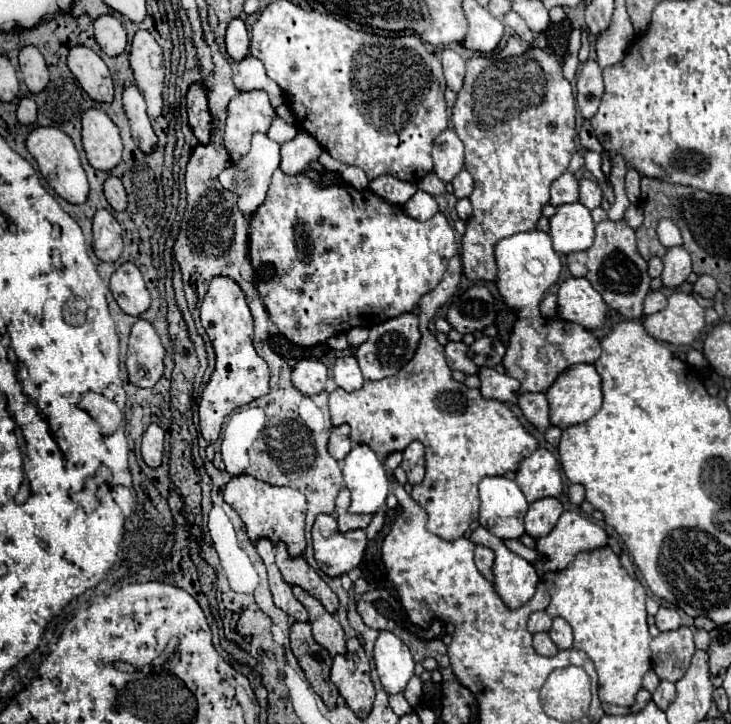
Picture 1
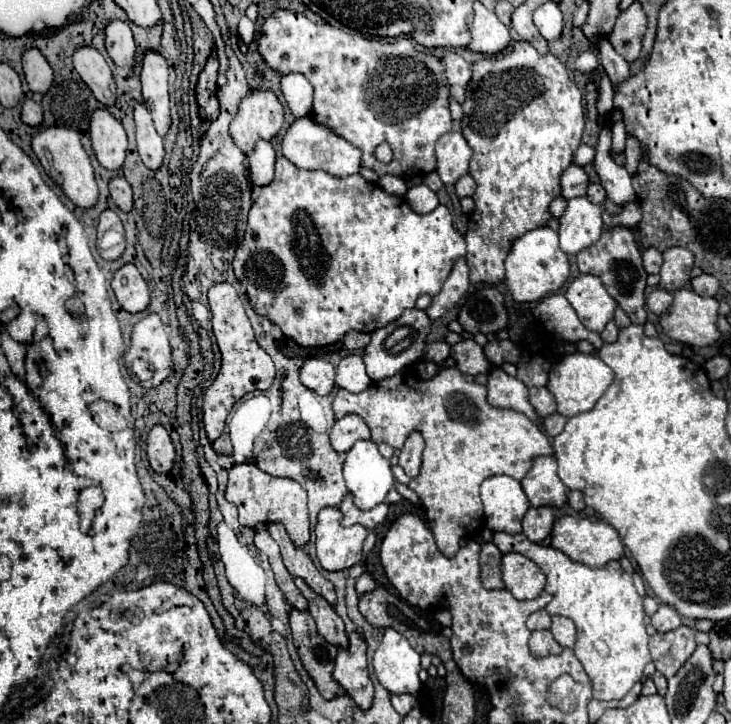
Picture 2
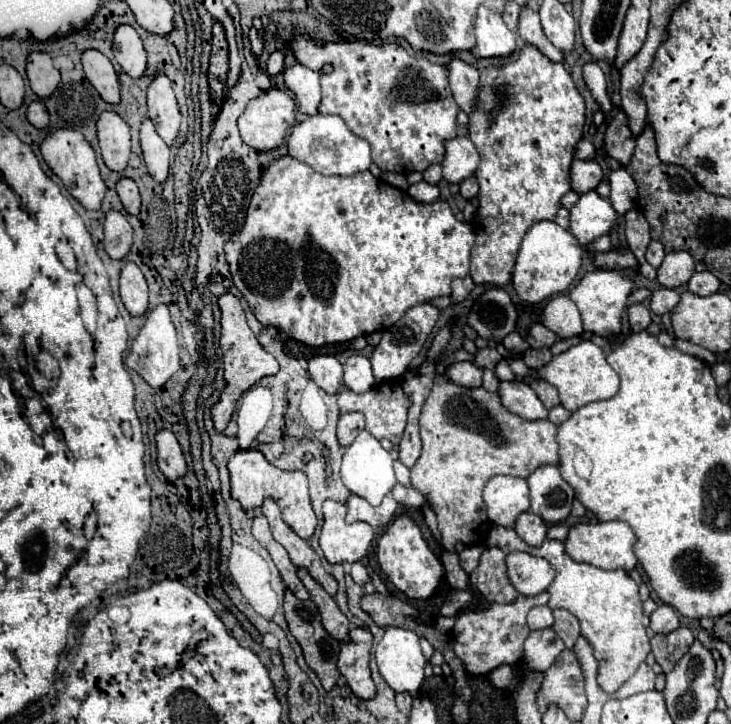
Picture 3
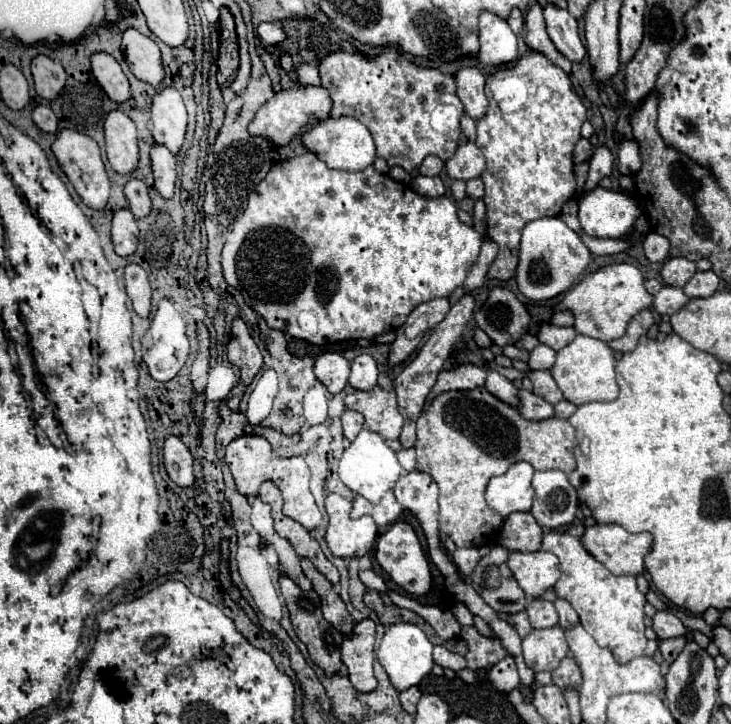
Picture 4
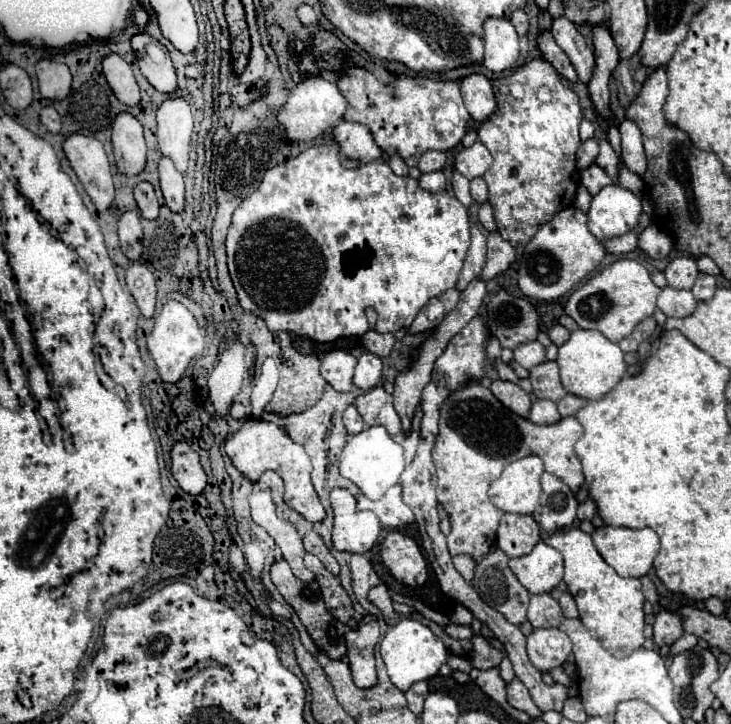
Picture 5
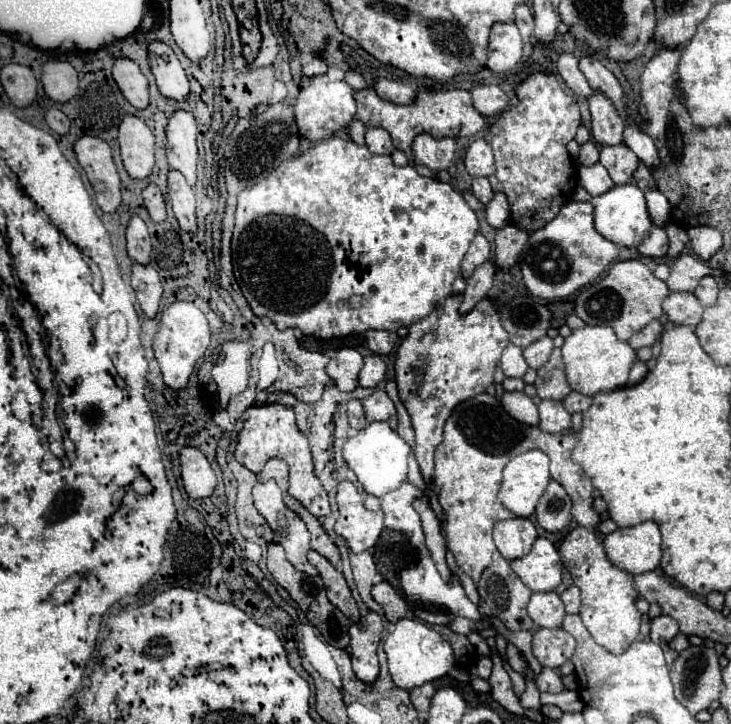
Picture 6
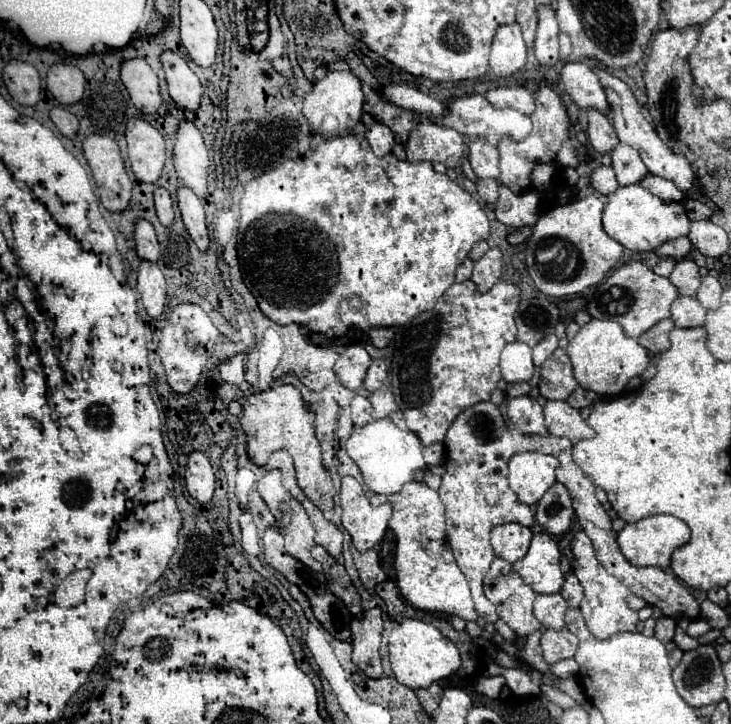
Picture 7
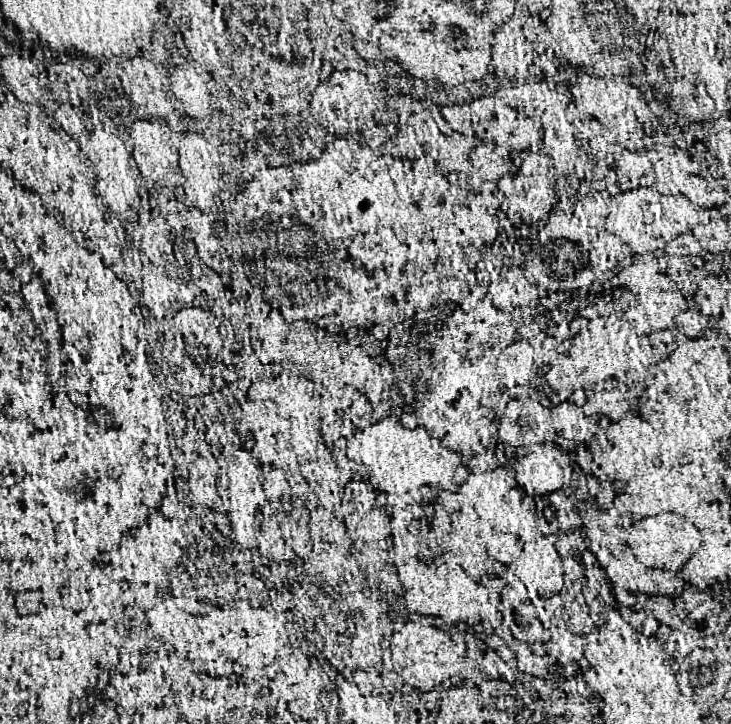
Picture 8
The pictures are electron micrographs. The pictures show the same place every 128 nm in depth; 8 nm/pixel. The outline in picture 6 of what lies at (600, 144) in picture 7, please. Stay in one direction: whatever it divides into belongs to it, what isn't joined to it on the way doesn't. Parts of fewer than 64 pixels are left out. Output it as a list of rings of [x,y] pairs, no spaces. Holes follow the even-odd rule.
[[[596,90],[590,98],[590,114],[592,114],[592,136],[598,144],[602,146],[616,146],[622,144],[624,138],[624,120],[618,116],[616,106],[610,102],[610,98],[606,98],[606,94],[602,94],[600,90]]]

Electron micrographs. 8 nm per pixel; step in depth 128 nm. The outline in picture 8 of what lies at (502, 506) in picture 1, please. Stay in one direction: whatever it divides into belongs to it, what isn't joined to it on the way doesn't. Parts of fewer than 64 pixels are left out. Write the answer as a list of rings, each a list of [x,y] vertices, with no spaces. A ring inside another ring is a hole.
[[[538,444],[534,452],[514,460],[516,482],[528,496],[548,496],[564,480],[568,462],[554,444]]]

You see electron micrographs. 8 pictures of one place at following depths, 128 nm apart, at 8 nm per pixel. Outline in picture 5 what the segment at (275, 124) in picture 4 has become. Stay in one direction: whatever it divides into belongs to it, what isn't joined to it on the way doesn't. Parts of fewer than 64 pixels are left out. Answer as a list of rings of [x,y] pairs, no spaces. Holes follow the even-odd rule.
[[[314,76],[314,78],[302,80],[288,94],[288,100],[284,102],[284,106],[282,106],[282,110],[278,112],[276,118],[284,126],[284,130],[286,130],[290,140],[310,142],[310,140],[318,138],[320,134],[328,132],[330,128],[334,128],[342,120],[344,110],[346,110],[346,100],[340,94],[338,86],[334,82],[328,82],[328,80],[320,78],[320,76]]]

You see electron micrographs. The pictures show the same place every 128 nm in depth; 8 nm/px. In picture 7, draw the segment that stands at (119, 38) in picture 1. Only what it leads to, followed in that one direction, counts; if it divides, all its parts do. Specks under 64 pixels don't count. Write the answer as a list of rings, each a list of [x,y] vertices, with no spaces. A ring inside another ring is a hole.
[[[166,50],[166,52],[162,52],[160,62],[162,62],[164,74],[166,74],[170,98],[188,110],[196,110],[200,106],[202,86],[200,86],[196,74],[188,68],[186,60],[180,58],[176,52]]]

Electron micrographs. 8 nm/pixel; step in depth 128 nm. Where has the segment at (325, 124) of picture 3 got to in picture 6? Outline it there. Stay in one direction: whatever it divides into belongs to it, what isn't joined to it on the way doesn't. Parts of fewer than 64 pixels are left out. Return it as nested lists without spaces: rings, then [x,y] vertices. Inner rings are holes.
[[[354,120],[354,122],[348,124],[348,136],[350,136],[352,142],[356,142],[356,144],[362,146],[364,144],[364,134],[366,134],[366,126],[362,122]]]

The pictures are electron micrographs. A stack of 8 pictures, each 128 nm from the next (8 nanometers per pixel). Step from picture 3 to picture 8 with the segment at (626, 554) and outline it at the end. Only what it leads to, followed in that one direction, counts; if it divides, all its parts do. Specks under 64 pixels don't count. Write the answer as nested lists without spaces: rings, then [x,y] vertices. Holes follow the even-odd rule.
[[[664,512],[660,516],[634,520],[632,526],[628,528],[628,546],[630,546],[632,554],[644,566],[662,568],[662,570],[670,570],[670,572],[676,572],[680,568],[680,564],[696,550],[698,542],[700,542],[700,534],[698,534],[696,526],[688,518],[684,518],[676,512]]]

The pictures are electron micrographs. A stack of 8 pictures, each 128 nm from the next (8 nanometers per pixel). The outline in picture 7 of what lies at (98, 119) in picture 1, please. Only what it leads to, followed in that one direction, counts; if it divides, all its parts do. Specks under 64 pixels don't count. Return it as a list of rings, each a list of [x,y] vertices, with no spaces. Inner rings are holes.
[[[130,118],[126,122],[126,144],[134,176],[140,182],[156,182],[166,160],[164,138],[160,132],[142,118]]]

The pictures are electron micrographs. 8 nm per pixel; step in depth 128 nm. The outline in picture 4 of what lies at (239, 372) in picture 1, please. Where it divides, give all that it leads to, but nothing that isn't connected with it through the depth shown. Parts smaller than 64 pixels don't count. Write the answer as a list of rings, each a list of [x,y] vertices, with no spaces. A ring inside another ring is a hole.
[[[236,316],[232,320],[232,336],[230,336],[226,350],[228,350],[228,362],[240,368],[240,382],[238,382],[238,386],[234,386],[234,390],[230,392],[230,398],[226,402],[230,410],[236,410],[242,400],[244,390],[248,388],[252,378],[260,372],[260,368],[264,366],[262,354],[260,354],[258,346],[254,344],[246,322],[240,316]]]

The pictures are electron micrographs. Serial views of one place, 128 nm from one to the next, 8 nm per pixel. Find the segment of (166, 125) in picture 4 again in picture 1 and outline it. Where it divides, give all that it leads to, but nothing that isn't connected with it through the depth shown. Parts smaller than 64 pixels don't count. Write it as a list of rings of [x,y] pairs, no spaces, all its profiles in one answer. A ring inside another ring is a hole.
[[[138,30],[132,38],[130,46],[130,68],[136,78],[138,90],[148,104],[150,118],[158,118],[162,112],[162,82],[164,82],[164,66],[162,66],[162,50],[152,38],[148,30]]]

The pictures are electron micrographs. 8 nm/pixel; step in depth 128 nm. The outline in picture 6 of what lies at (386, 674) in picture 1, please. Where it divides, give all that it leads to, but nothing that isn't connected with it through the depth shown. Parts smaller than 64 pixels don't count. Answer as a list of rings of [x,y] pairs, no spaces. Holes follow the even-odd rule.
[[[404,618],[394,626],[394,630],[384,640],[384,652],[388,656],[388,670],[394,684],[404,690],[412,690],[416,686],[422,686],[424,682],[442,678],[454,666],[454,652],[448,640],[414,618]]]

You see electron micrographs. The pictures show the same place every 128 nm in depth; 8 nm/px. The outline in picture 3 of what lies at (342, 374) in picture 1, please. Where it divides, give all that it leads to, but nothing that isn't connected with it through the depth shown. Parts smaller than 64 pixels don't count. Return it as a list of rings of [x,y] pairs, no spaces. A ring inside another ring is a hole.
[[[352,354],[344,364],[342,384],[356,394],[368,392],[374,386],[374,376],[370,370],[370,360],[362,354]]]

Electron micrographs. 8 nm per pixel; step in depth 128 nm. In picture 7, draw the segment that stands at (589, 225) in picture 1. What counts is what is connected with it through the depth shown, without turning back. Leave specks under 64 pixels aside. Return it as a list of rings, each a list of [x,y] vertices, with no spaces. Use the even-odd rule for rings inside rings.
[[[632,184],[618,188],[606,198],[606,206],[602,212],[602,226],[610,238],[620,242],[628,250],[642,252],[642,250],[654,250],[666,240],[686,236],[690,228],[690,218],[686,216],[686,210],[680,202],[664,204],[658,196],[652,196],[640,184]]]

